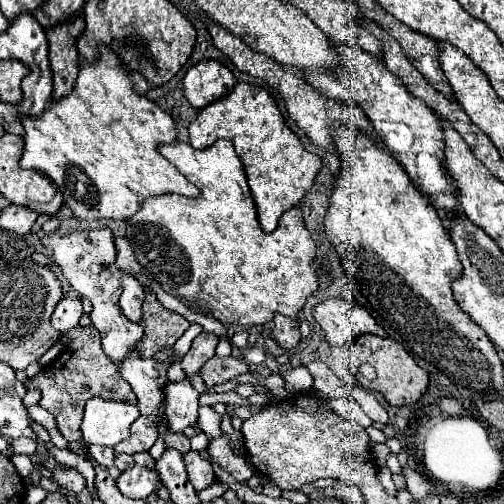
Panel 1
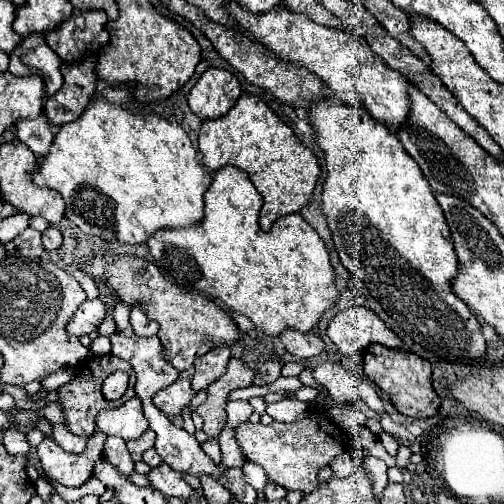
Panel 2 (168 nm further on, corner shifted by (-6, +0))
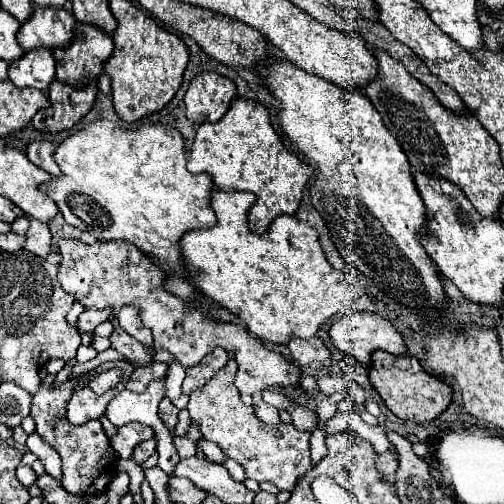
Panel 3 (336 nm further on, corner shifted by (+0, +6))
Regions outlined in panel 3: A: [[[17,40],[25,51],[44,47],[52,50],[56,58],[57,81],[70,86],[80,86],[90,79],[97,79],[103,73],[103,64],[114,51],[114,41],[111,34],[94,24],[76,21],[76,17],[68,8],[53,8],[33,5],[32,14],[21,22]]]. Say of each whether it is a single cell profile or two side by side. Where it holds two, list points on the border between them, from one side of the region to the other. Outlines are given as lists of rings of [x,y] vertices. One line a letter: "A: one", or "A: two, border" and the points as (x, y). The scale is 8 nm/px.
A: two, border (77, 21), (73, 26), (72, 37), (69, 41), (52, 50)

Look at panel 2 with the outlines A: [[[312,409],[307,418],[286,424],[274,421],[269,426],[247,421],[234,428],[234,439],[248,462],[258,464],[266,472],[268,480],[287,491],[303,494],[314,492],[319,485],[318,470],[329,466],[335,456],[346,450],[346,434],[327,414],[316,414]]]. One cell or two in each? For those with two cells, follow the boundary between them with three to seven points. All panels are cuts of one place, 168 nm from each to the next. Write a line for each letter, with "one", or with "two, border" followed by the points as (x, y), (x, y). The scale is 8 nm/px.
A: one

